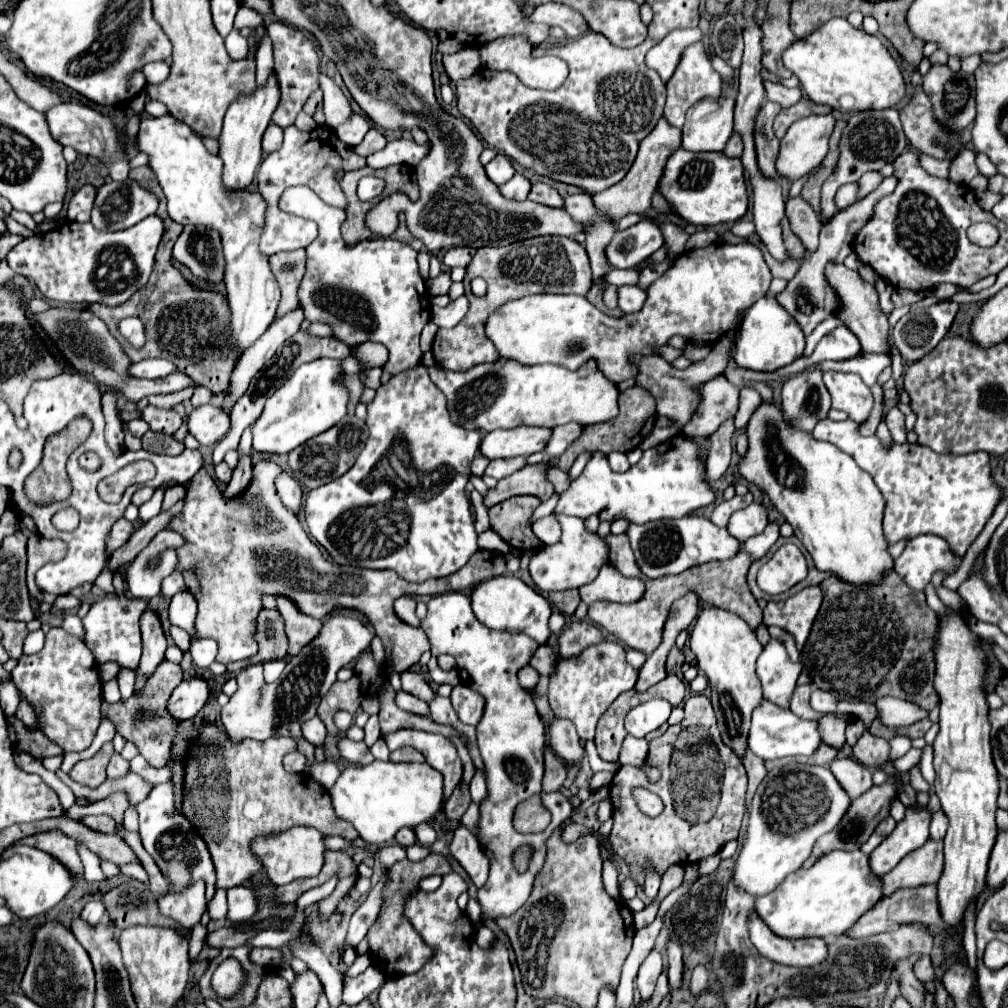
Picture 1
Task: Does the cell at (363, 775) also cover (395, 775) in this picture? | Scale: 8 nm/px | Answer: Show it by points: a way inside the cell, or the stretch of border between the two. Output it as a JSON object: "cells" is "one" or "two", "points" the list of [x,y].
{"cells":"one","points":[[379,782]]}

